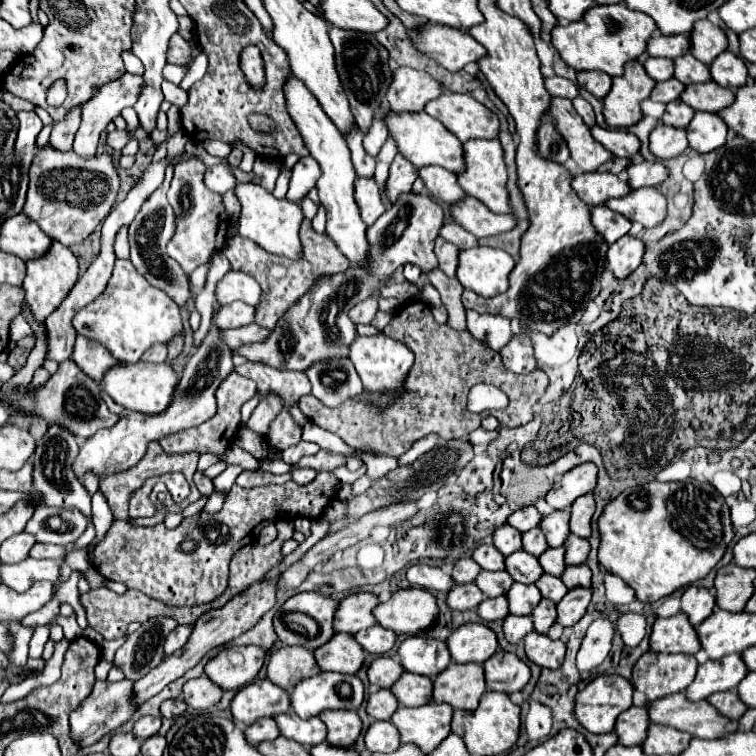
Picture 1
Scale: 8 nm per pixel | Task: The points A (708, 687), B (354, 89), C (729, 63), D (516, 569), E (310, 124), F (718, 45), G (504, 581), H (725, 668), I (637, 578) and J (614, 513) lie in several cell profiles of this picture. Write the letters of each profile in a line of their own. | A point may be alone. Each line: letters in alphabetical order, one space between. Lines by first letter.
A H
B
C
D
E
F
G
I J

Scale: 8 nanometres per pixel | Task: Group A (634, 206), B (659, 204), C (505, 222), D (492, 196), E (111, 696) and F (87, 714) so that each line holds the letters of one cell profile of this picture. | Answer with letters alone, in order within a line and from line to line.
A B
C
D
E F

